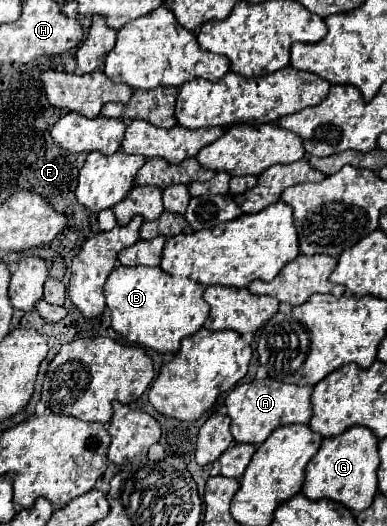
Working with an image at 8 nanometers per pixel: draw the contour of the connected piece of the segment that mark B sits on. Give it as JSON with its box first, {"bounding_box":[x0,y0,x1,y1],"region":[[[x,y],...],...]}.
{"bounding_box":[104,266,208,354],"region":[[[118,266],[104,284],[106,306],[112,312],[112,328],[128,342],[152,348],[158,354],[176,354],[182,338],[196,334],[204,326],[208,318],[208,306],[202,294],[204,286],[200,282],[174,278],[162,272],[158,266]]]}

